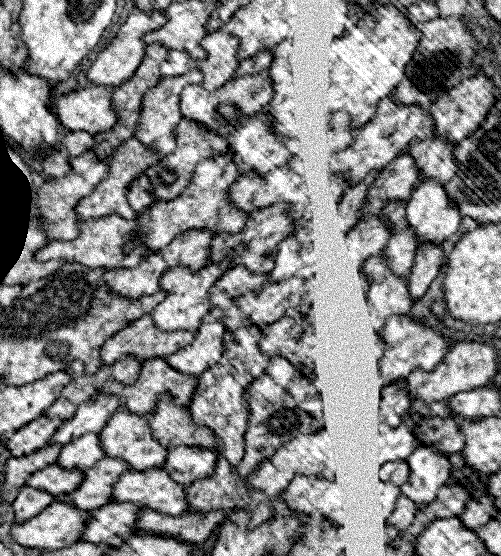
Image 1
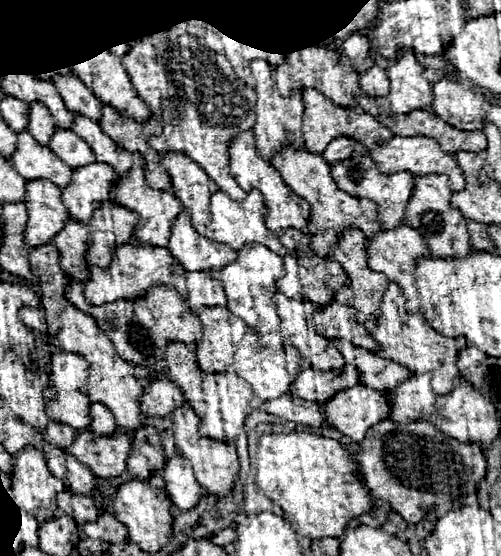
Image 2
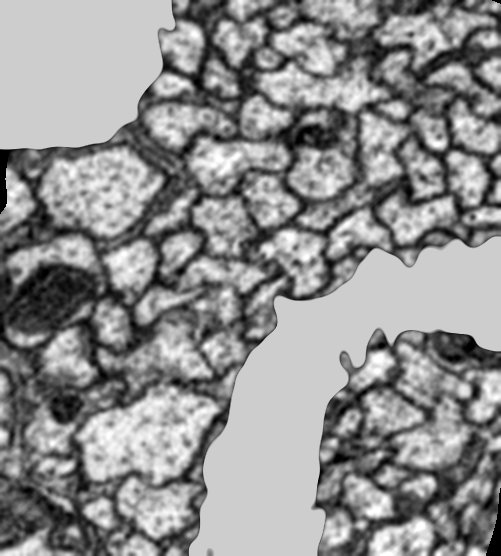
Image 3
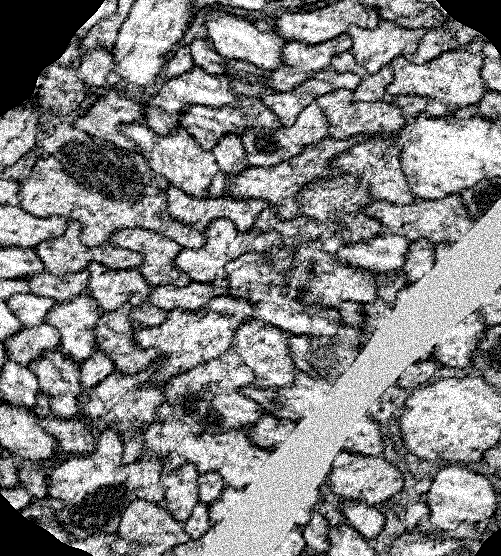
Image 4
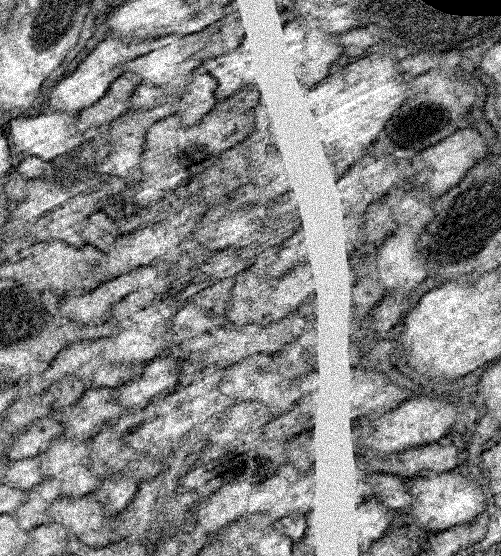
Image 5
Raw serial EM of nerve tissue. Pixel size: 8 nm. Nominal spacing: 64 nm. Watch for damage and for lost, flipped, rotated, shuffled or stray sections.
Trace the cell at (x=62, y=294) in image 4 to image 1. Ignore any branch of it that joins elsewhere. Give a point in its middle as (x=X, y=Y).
(x=93, y=415)

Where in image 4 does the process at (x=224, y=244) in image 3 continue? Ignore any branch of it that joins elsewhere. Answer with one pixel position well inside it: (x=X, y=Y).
(x=328, y=359)

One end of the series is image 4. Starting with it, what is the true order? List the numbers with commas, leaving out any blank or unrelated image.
4, 5, 1, 2, 3

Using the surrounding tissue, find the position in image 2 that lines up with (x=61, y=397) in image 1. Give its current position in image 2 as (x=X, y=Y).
(x=127, y=126)

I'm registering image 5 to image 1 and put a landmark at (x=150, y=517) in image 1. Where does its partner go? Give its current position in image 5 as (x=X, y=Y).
(x=67, y=546)

